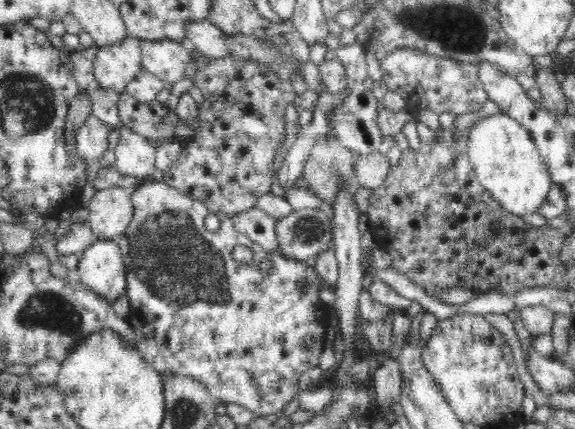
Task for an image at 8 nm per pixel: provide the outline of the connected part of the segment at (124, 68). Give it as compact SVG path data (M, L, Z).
M126 36L119 43L99 47L93 60L98 86L118 93L124 92L127 84L144 70L141 43L139 38Z

